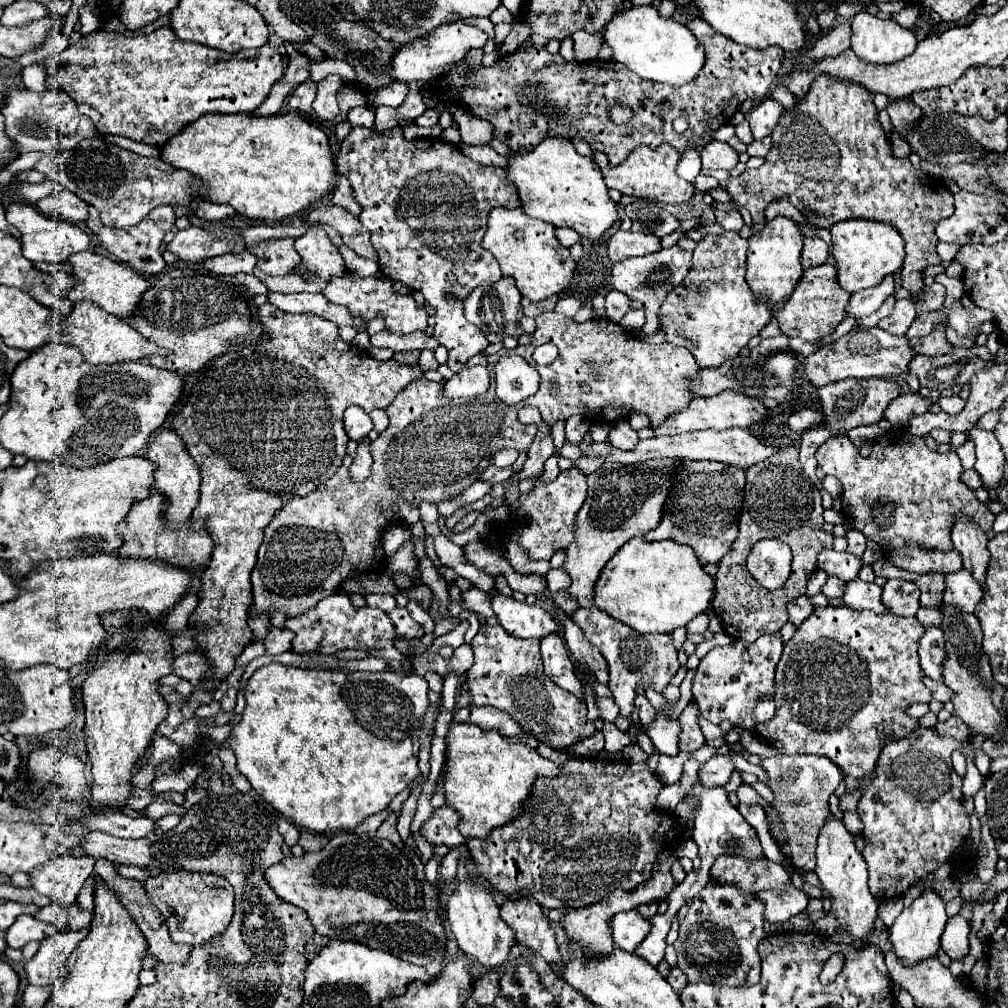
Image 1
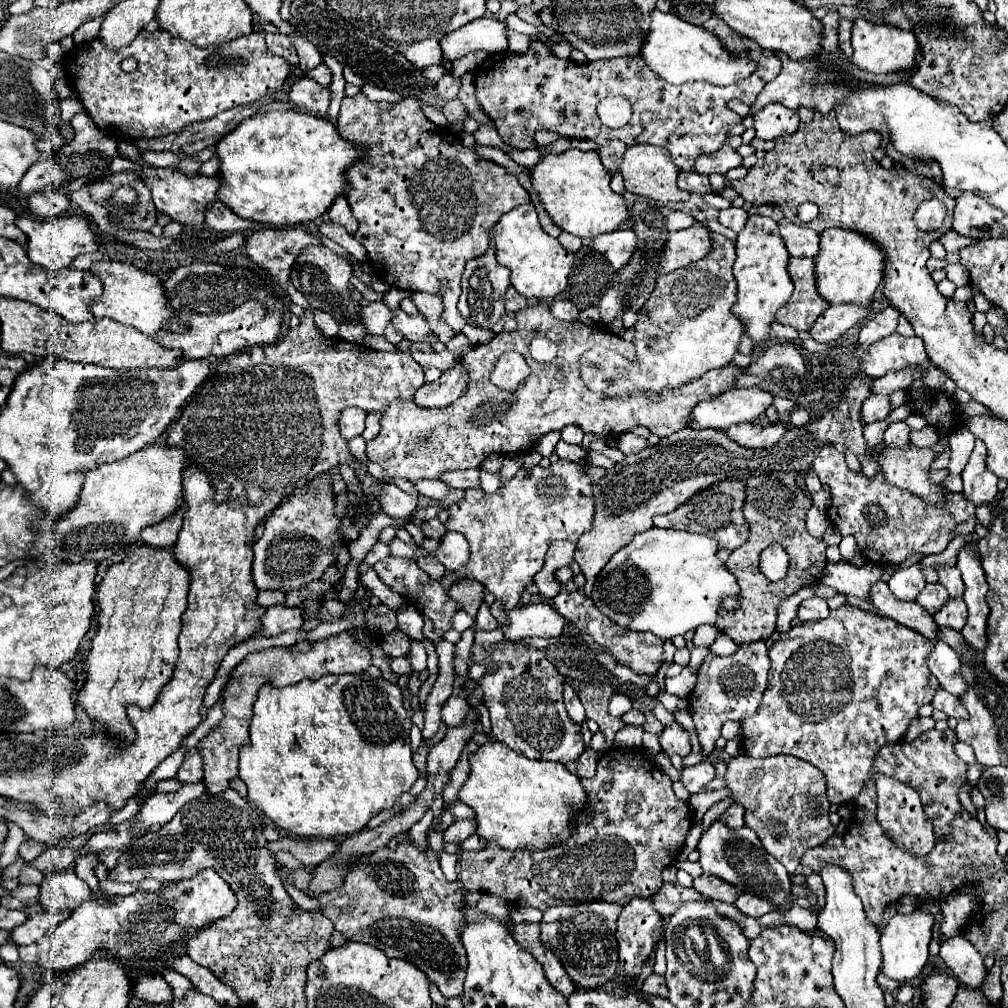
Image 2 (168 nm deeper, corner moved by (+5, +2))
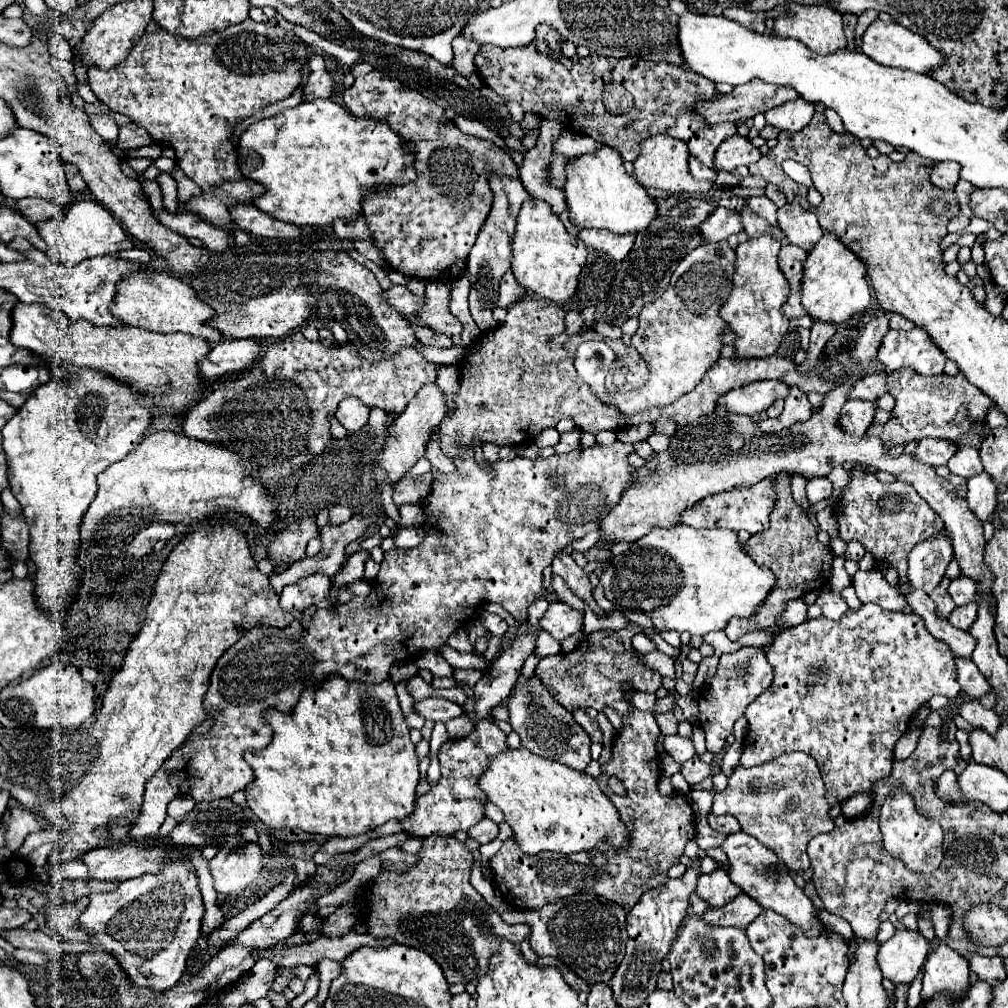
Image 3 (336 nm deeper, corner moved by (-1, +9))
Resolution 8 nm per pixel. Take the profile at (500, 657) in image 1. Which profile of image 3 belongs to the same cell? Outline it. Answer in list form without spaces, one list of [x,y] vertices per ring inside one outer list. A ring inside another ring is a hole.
[[[538,675],[532,677],[518,677],[518,683],[508,697],[508,713],[510,713],[510,727],[520,735],[522,747],[528,751],[546,757],[556,763],[564,763],[572,769],[584,771],[590,763],[590,737],[586,731],[574,721],[574,715],[568,709],[562,709],[558,701],[554,701],[552,693],[542,685]]]

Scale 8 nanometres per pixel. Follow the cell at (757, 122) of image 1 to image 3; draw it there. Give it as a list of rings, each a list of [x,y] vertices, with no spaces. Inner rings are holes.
[[[790,101],[780,107],[774,107],[766,113],[768,125],[774,125],[776,129],[786,129],[786,131],[802,131],[814,115],[814,105],[808,101]]]

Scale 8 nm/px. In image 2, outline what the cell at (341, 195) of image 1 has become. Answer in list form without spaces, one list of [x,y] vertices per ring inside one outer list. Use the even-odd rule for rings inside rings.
[[[336,198],[336,202],[332,204],[332,208],[328,210],[328,218],[332,220],[332,222],[336,222],[336,224],[340,224],[340,226],[344,226],[346,230],[348,230],[348,234],[356,234],[356,230],[358,230],[358,224],[356,224],[356,218],[352,216],[352,210],[350,210],[350,206],[348,206],[348,202],[346,202],[346,198]]]

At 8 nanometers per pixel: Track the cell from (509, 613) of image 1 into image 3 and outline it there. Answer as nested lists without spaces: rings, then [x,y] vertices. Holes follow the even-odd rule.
[[[550,601],[550,607],[544,617],[540,617],[538,625],[540,629],[548,631],[556,641],[562,641],[582,629],[582,613],[574,611],[562,601]]]

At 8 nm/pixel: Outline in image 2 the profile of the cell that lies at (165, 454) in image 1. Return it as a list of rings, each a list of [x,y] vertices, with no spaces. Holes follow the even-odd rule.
[[[180,508],[164,522],[144,528],[140,534],[140,542],[146,546],[152,546],[152,548],[172,548],[178,538],[178,532],[182,528],[182,516],[184,516],[182,512],[184,510]]]

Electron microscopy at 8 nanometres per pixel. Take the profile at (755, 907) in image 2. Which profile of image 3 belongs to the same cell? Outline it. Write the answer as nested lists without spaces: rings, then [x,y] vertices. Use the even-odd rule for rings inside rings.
[[[740,893],[736,899],[726,903],[718,909],[708,909],[702,919],[710,925],[732,925],[746,929],[764,909],[754,901],[752,897],[746,897],[746,893]]]

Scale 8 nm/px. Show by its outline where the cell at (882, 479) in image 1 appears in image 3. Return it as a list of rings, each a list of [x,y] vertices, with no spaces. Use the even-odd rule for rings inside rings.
[[[860,471],[852,475],[848,491],[844,491],[844,497],[840,499],[838,507],[834,507],[834,515],[838,519],[840,539],[862,541],[866,551],[870,551],[878,563],[890,565],[898,571],[902,579],[900,593],[908,591],[906,561],[910,549],[918,541],[934,539],[940,531],[944,531],[944,523],[940,521],[938,513],[934,513],[934,509],[926,501],[922,501],[922,497],[912,489],[912,485],[902,481],[880,483],[874,475],[864,475]]]

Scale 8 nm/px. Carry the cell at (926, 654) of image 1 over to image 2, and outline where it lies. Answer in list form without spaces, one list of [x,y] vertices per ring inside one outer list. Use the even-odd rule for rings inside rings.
[[[936,642],[934,644],[934,650],[932,654],[928,656],[928,666],[930,666],[930,672],[938,678],[940,686],[962,698],[968,690],[968,684],[966,680],[962,678],[962,664],[960,664],[960,656],[946,644],[946,642]]]

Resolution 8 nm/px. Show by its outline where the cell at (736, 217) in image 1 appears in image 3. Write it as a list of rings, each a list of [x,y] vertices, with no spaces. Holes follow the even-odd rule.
[[[744,205],[740,209],[740,219],[742,219],[742,227],[748,237],[760,237],[760,235],[768,233],[768,235],[778,237],[780,241],[784,239],[784,233],[778,227],[770,227],[762,217],[756,217],[756,213],[752,213],[752,209],[748,205]]]

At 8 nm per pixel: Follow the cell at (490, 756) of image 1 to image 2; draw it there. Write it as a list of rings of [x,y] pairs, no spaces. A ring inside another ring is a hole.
[[[500,742],[484,744],[470,756],[470,776],[460,790],[460,802],[476,810],[478,834],[490,842],[498,842],[506,850],[546,850],[562,844],[572,836],[574,820],[584,812],[588,792],[582,788],[576,774],[568,772],[564,764],[548,764],[542,760],[528,760]]]

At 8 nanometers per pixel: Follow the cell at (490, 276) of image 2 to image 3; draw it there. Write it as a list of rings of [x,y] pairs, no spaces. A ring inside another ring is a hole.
[[[490,175],[490,189],[494,191],[494,203],[492,211],[478,233],[478,239],[468,255],[468,275],[470,275],[470,313],[476,321],[476,325],[482,331],[494,329],[496,321],[492,319],[492,311],[498,307],[498,285],[502,281],[502,275],[512,269],[510,259],[512,259],[512,249],[510,249],[510,235],[514,233],[516,227],[516,217],[526,199],[530,195],[522,187],[520,179],[508,179],[508,177],[494,177]]]

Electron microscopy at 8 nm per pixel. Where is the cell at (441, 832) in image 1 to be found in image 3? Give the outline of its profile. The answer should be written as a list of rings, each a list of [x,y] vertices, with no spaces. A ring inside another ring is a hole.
[[[488,817],[480,819],[474,827],[468,829],[468,837],[474,839],[474,841],[478,841],[480,845],[492,841],[496,835],[498,835],[498,825],[494,821],[490,821]]]

